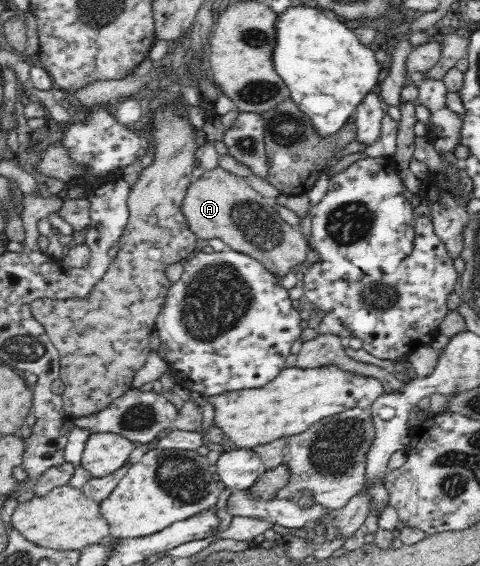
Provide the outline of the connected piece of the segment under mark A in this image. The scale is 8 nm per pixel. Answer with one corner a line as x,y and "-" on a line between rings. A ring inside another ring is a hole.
218,166
212,170
205,170
204,174
200,174
197,179
193,179
188,185
184,200
182,200
182,213
186,217
188,228
198,238
207,241
210,238
220,238
226,248
259,260
279,278
306,261
306,252
308,252
306,239
297,227
293,227
280,218
278,210
276,210
275,200
264,198
259,192
252,190
243,177
228,172
222,167

